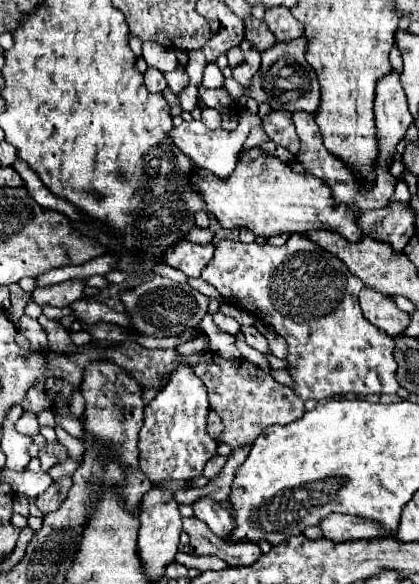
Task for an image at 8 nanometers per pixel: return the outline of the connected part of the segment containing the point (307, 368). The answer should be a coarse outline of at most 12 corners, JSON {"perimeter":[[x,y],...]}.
{"perimeter":[[304,233],[202,279],[288,341],[300,399],[396,393],[394,339]]}

